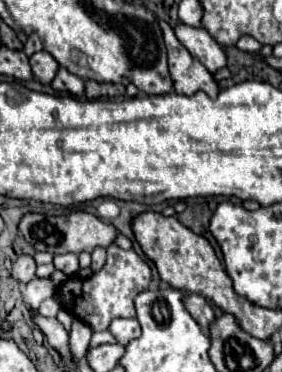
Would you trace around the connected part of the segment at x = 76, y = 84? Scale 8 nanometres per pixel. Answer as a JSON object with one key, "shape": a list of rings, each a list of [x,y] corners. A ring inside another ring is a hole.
{"shape":[[[60,67],[58,73],[56,73],[56,79],[52,81],[52,87],[60,93],[72,93],[76,97],[84,95],[84,81],[76,75],[72,75],[68,69]]]}

